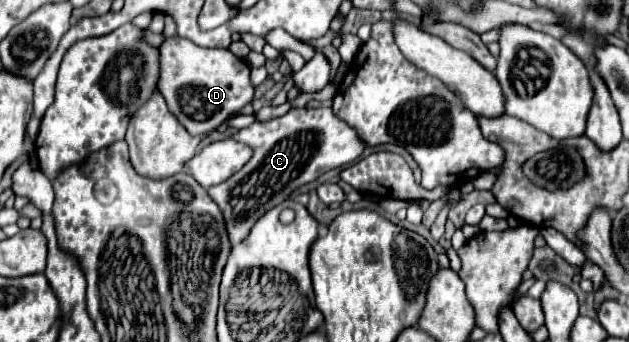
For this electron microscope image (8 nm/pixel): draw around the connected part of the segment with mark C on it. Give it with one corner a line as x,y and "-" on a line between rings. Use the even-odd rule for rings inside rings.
330,107
290,109
282,117
254,121
250,127
240,129
232,137
240,143
248,143
254,149
254,155
228,181
208,189
208,195
224,213
232,245
240,243
240,239
244,239
244,235
252,229
252,223
256,223
256,219
272,207
286,201
296,187
318,179
320,169
326,173
354,163
366,149
366,143
360,139
358,131
338,119

